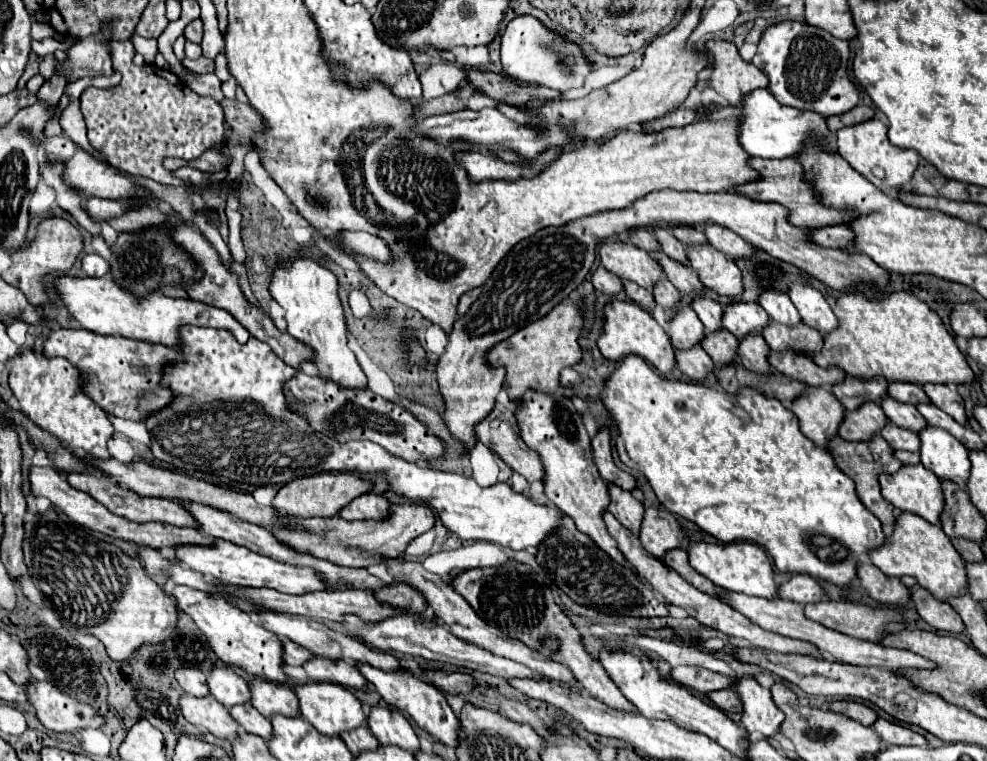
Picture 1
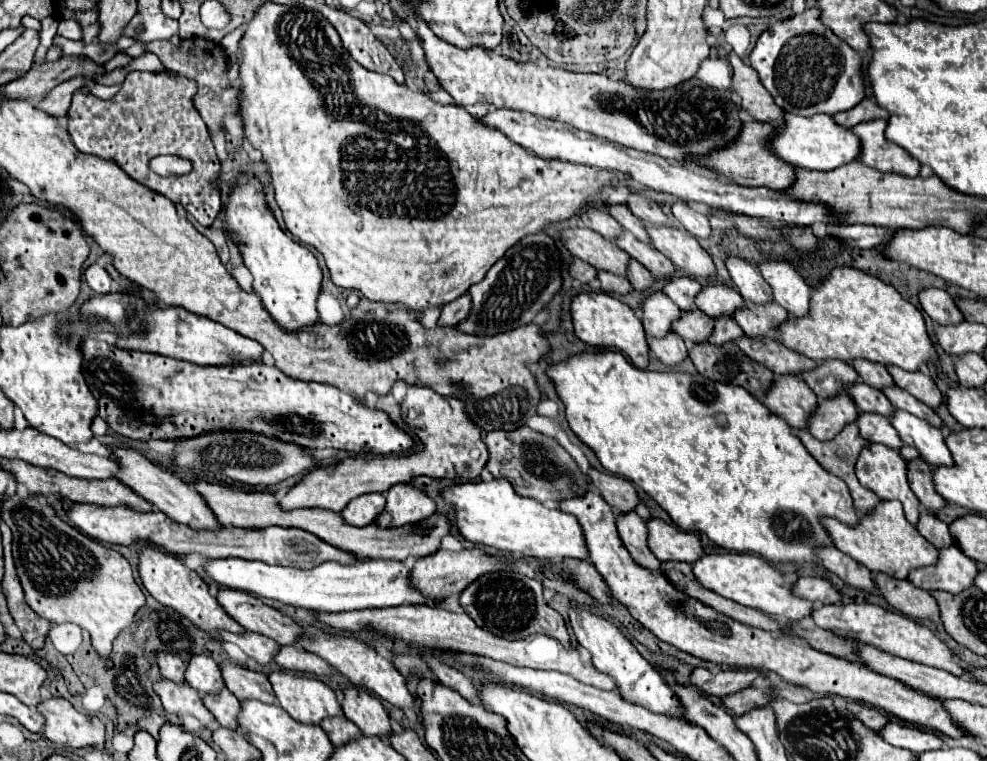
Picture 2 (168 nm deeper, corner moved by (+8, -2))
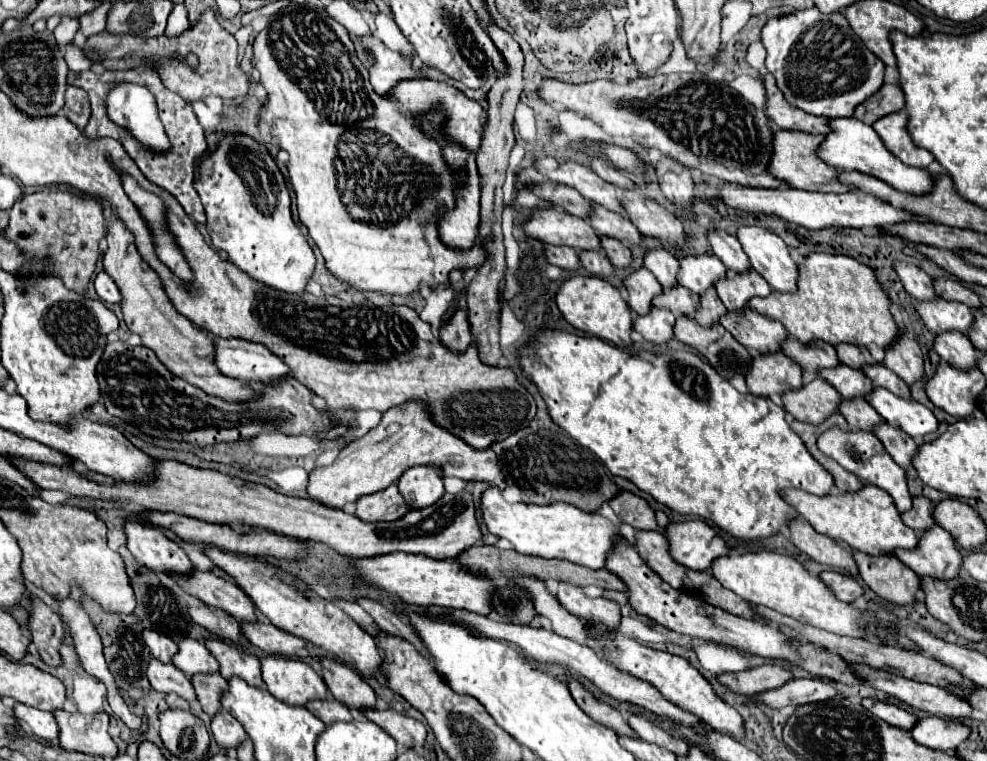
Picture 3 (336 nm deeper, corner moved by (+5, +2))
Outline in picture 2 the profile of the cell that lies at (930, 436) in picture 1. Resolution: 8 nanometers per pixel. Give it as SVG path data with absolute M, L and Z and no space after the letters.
M896 409L894 417L890 421L892 421L894 429L898 431L900 439L904 441L904 445L916 447L920 451L920 457L928 465L952 467L954 459L946 447L942 433L936 431L936 427L932 427L924 419L918 419L918 417L914 417L906 411L900 411L900 409Z

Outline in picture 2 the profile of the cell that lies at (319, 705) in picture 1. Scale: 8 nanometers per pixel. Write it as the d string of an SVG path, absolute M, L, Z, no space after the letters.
M272 673L268 679L280 707L300 723L320 725L322 719L342 713L336 693L320 679L290 673Z

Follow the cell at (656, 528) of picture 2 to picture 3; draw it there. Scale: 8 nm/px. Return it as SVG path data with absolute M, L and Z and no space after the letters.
M703 521L671 523L665 537L671 543L671 557L695 571L709 569L715 559L729 553L729 545Z

